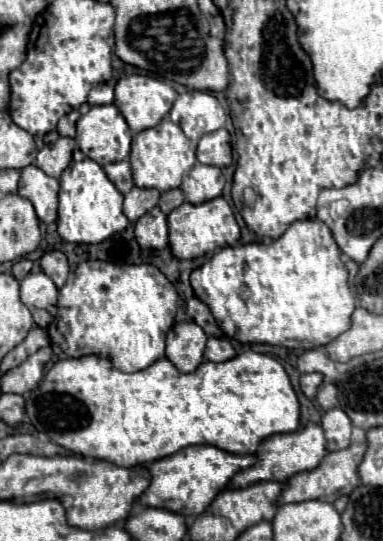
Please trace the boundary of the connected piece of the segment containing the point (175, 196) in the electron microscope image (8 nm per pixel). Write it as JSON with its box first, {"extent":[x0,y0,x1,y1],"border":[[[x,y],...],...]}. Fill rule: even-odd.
{"extent":[160,188,184,214],"border":[[[174,188],[174,190],[168,190],[168,192],[164,192],[162,196],[160,196],[160,210],[164,212],[164,214],[170,214],[174,208],[178,208],[180,204],[184,202],[184,194],[178,190],[178,188]]]}

